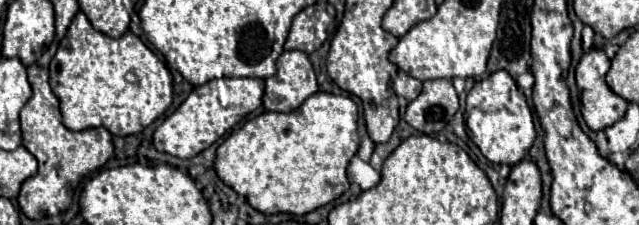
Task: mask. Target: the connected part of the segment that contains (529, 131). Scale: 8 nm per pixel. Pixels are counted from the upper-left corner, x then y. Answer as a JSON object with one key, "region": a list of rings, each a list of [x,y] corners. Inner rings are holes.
{"region":[[[508,71],[490,73],[486,79],[474,83],[466,97],[466,127],[470,139],[492,163],[516,165],[520,159],[524,159],[536,137],[532,111],[526,103],[524,93],[518,89]]]}

